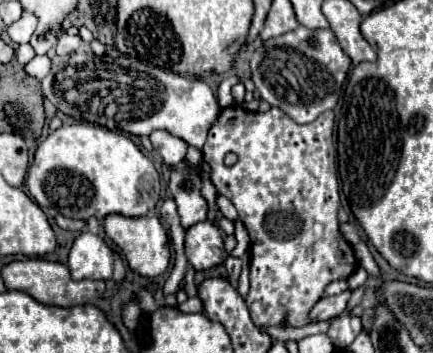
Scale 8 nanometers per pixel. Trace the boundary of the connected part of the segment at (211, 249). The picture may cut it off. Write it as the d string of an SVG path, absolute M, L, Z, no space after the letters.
M211 221L197 223L187 231L187 235L185 235L185 257L197 271L213 269L213 267L217 267L219 263L225 261L227 251L223 249L223 239L219 235L219 229L215 229L215 225Z

